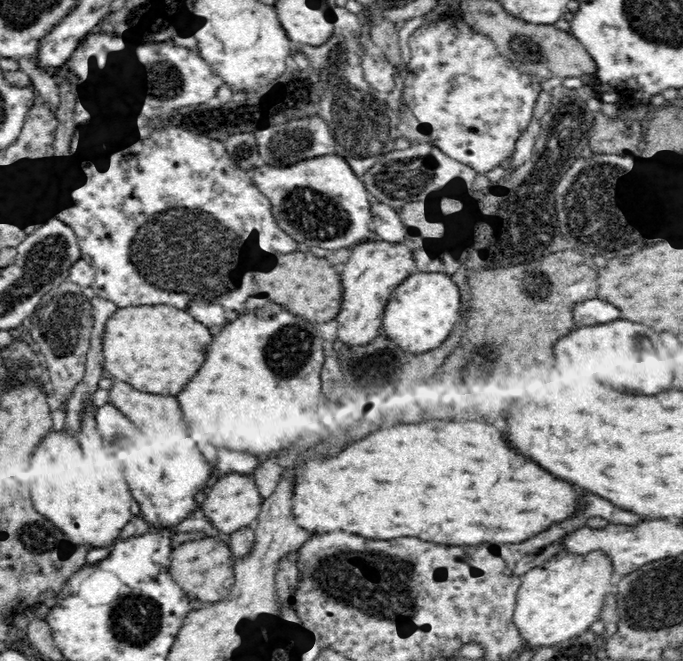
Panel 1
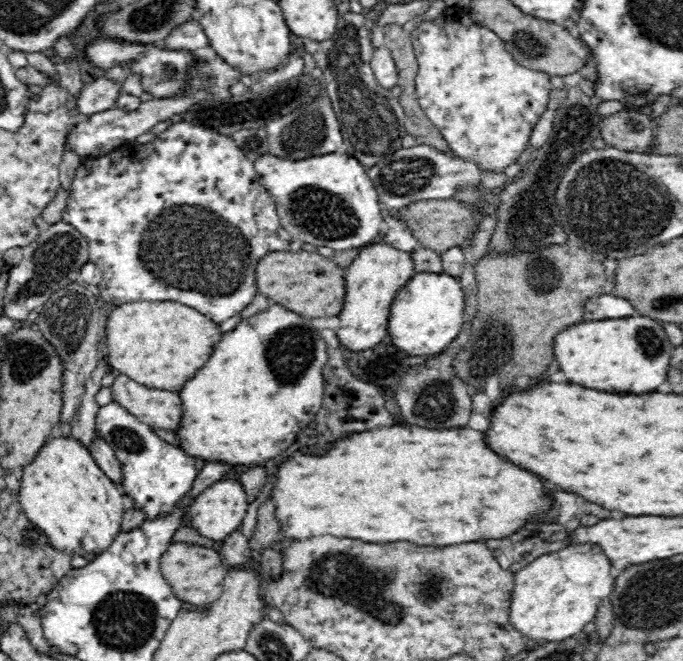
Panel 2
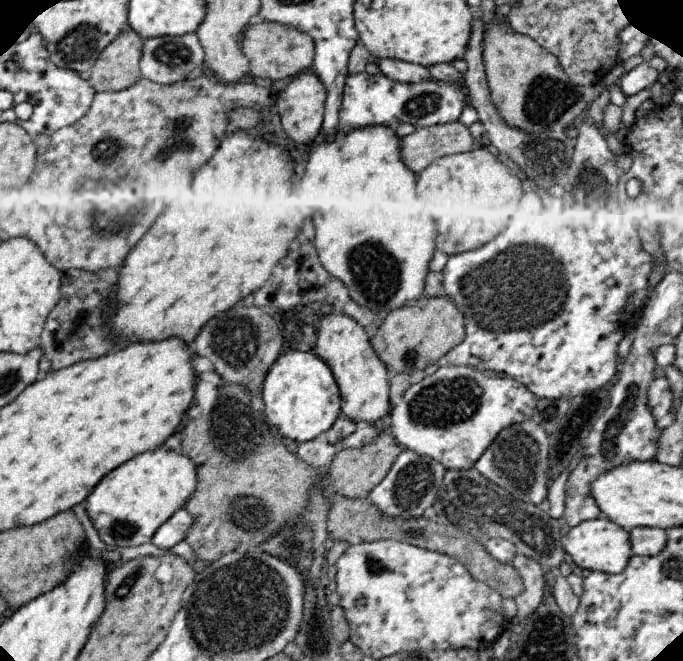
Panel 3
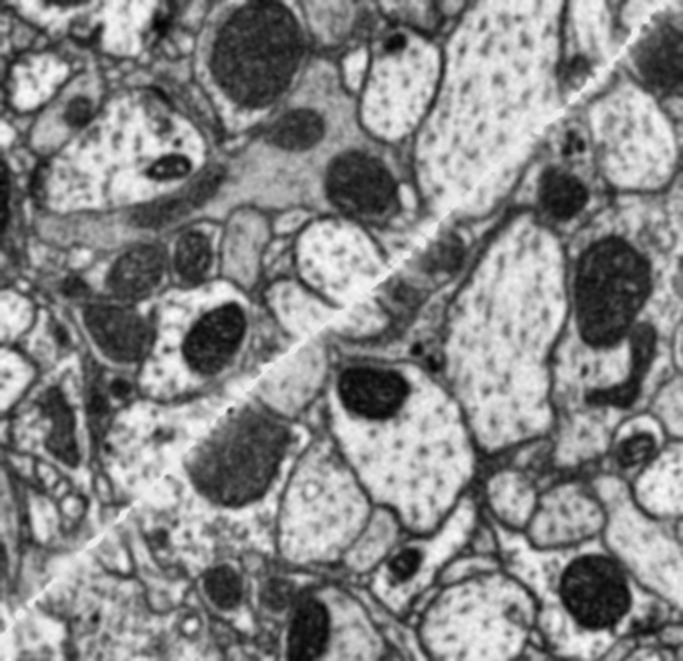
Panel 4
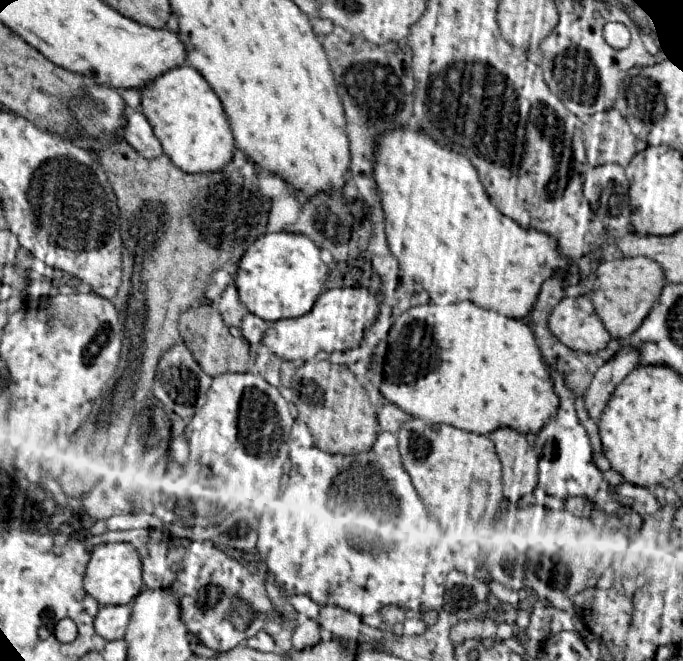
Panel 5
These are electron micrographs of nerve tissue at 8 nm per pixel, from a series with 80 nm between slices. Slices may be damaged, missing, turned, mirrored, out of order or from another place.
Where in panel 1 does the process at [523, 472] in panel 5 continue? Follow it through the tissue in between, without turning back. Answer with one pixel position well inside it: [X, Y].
[160, 418]

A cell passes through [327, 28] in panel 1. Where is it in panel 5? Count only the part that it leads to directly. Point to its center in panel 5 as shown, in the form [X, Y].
[114, 574]

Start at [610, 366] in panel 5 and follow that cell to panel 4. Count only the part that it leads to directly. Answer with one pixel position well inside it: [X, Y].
[463, 566]

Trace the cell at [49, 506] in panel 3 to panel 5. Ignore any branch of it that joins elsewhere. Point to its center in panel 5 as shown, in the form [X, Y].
[257, 49]

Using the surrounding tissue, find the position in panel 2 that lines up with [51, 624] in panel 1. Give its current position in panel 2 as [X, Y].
[43, 626]

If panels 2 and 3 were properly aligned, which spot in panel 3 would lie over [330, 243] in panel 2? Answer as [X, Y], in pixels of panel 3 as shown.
[419, 387]

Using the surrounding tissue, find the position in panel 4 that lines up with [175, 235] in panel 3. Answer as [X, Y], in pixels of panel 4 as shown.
[547, 293]

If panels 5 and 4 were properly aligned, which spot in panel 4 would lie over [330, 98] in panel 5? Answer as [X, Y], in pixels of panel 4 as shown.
[518, 166]

